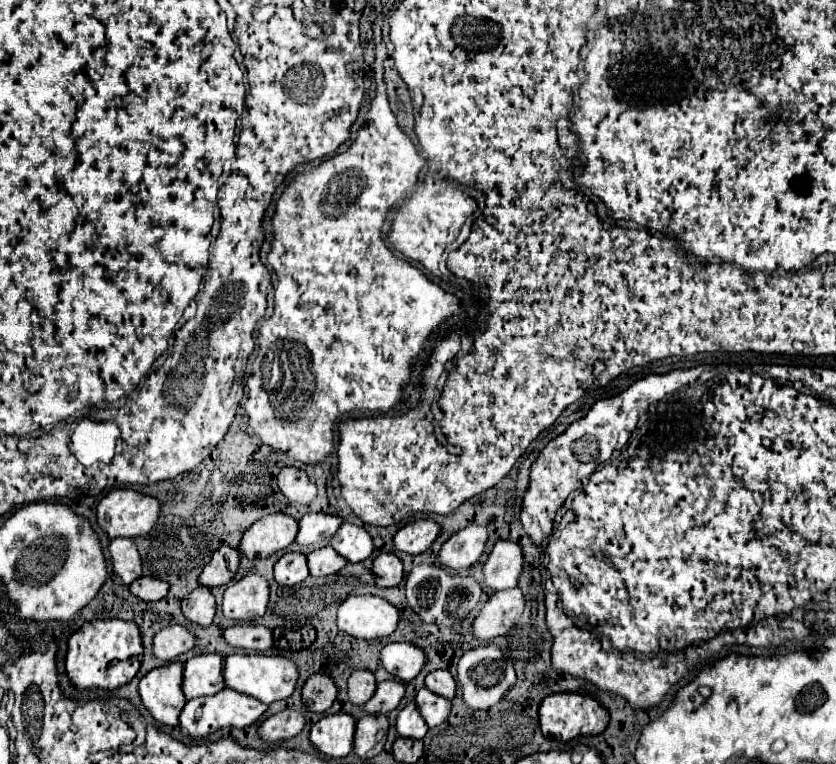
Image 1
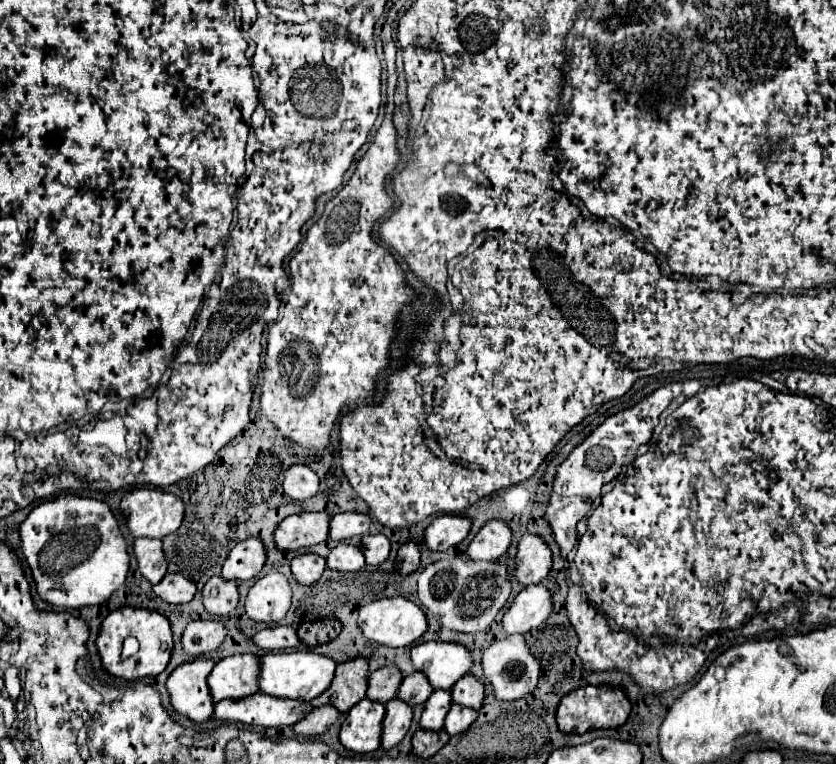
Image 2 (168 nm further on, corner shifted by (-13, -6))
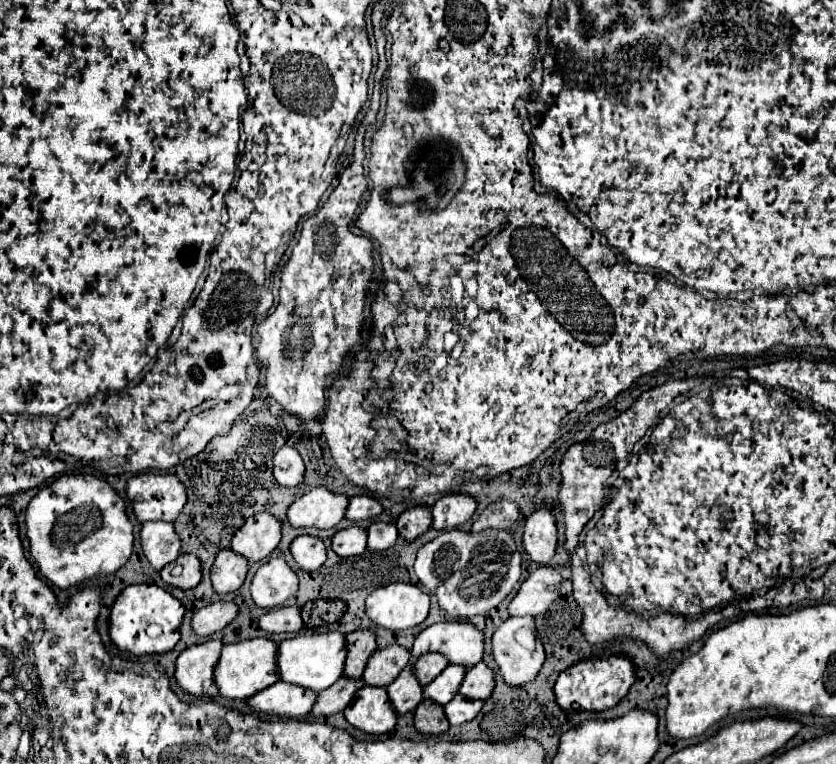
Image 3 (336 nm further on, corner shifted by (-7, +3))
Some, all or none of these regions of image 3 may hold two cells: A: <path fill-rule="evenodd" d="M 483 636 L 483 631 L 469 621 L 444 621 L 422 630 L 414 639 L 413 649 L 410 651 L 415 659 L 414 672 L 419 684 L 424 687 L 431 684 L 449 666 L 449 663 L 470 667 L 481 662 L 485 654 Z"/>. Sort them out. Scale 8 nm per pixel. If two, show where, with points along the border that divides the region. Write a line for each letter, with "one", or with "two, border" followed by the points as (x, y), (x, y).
A: two, border (414, 658), (427, 651), (437, 651), (443, 654), (450, 662)

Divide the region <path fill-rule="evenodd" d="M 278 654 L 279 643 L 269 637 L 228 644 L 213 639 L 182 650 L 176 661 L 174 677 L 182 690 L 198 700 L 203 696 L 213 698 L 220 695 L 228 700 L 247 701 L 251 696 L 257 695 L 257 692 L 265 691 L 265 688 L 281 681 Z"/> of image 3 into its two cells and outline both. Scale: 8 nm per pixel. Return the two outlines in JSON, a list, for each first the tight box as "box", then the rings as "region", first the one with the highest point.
[{"box":[214,637,280,701],"region":[[[269,637],[224,644],[214,672],[219,695],[228,700],[247,701],[251,696],[257,695],[257,692],[265,691],[265,688],[280,682],[278,654],[279,643]]]},{"box":[174,639,223,700],"region":[[[213,639],[182,650],[175,665],[174,677],[178,686],[198,700],[201,700],[203,696],[213,698],[219,695],[214,672],[223,645],[220,639]]]}]

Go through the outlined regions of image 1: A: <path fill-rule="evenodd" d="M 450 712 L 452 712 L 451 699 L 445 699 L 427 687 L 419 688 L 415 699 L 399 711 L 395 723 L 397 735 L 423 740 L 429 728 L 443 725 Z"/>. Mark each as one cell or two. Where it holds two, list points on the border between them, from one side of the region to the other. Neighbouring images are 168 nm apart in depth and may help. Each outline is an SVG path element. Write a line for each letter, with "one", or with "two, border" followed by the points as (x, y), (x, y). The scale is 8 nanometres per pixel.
A: two, border (413, 700), (420, 714), (428, 728)

